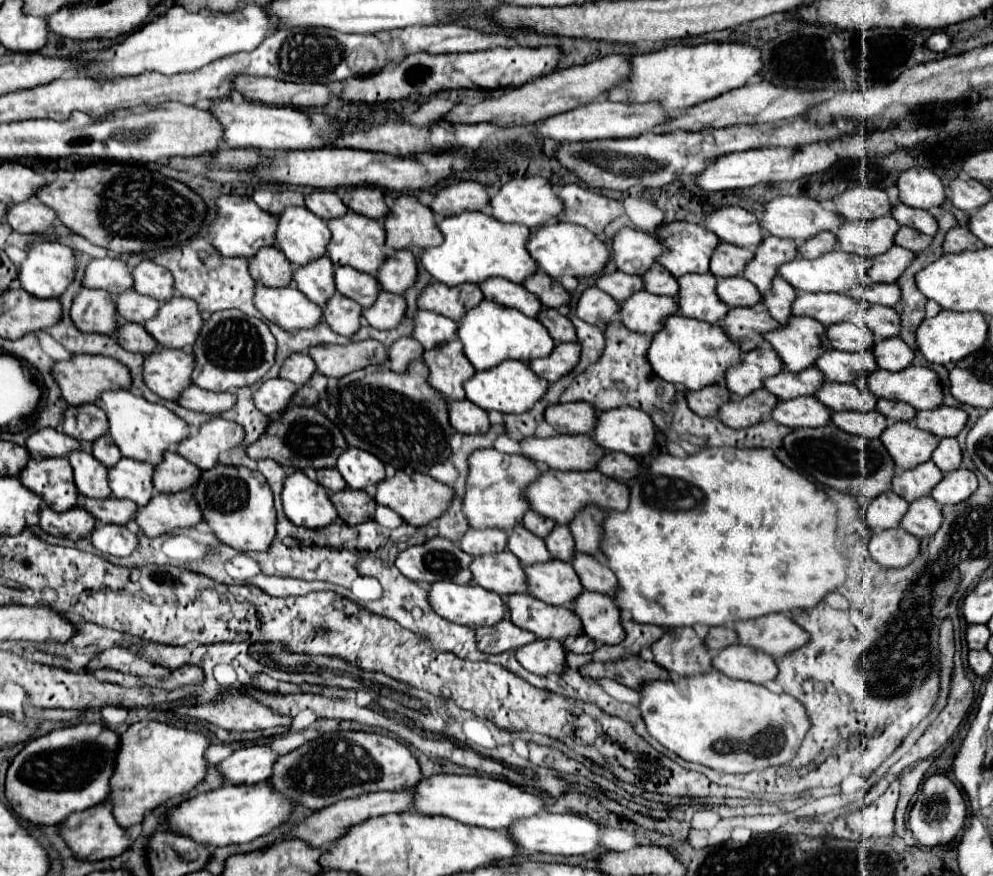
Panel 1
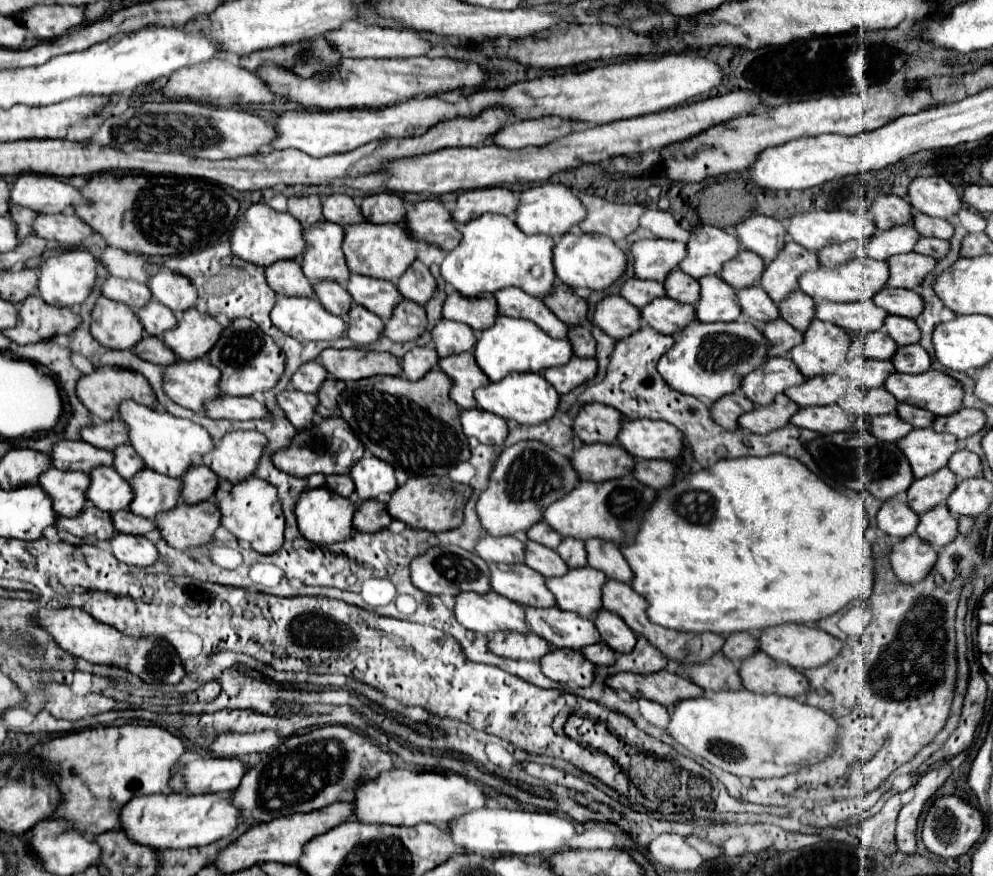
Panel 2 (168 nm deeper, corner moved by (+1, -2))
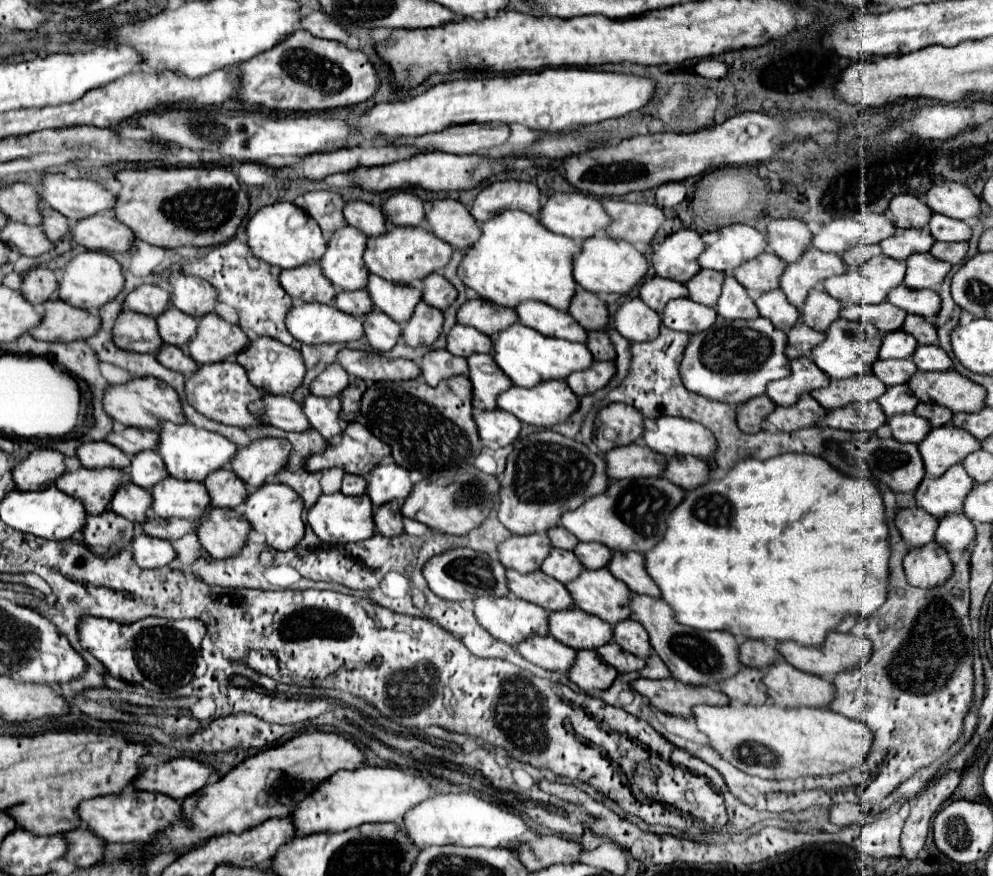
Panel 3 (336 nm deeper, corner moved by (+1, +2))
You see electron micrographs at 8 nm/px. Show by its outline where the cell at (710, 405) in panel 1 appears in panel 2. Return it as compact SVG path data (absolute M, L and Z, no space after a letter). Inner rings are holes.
M734 392L734 394L728 394L720 400L716 400L712 404L712 416L714 420L724 428L724 430L738 430L738 418L750 410L754 410L754 404L744 396L744 392Z

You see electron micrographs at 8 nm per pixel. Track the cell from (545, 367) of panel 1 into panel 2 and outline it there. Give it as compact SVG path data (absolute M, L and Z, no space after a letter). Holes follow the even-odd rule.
M574 356L566 366L548 368L544 372L544 378L560 394L568 394L576 386L592 380L596 376L596 372L598 372L598 368L596 368L596 360L594 358L578 358L578 356Z

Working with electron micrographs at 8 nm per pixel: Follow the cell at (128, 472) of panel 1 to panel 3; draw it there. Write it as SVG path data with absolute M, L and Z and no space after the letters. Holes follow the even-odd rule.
M166 476L154 486L152 498L152 512L160 518L186 518L194 522L210 508L202 482L178 480L174 476Z

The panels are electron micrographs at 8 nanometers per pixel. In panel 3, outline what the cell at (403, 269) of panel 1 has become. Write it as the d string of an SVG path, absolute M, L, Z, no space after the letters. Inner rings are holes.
M428 274L426 278L422 278L422 286L422 300L438 310L448 308L456 298L456 288L442 274Z

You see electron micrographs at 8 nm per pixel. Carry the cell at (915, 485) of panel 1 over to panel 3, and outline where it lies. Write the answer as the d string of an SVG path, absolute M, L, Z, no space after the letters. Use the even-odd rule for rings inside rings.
M962 464L948 468L940 478L924 478L916 488L916 504L940 518L950 512L962 512L964 496L970 492L974 480L966 474Z

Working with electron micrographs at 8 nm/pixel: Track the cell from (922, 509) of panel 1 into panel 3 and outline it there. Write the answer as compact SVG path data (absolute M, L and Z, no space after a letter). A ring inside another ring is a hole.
M960 512L960 514L950 514L942 516L938 520L938 528L934 534L934 540L946 550L946 552L962 552L972 544L976 536L976 530L972 522Z

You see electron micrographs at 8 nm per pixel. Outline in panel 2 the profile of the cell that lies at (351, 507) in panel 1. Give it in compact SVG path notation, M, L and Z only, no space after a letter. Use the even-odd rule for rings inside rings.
M380 500L364 502L354 514L354 528L360 532L378 532L388 528L390 522L392 522L392 516L388 514L386 502L380 502Z

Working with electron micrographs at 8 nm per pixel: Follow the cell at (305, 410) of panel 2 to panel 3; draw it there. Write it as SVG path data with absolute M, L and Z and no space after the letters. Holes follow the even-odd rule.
M306 396L300 402L310 426L320 432L326 440L332 440L332 436L338 436L342 432L340 420L338 420L338 412L340 412L340 398L338 396L330 396L330 398L322 398L322 396Z

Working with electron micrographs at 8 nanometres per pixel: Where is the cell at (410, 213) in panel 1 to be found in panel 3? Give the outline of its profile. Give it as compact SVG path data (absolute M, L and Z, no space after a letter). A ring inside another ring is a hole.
M434 200L426 212L426 224L438 238L454 248L466 248L480 238L476 220L472 220L466 206L458 200Z

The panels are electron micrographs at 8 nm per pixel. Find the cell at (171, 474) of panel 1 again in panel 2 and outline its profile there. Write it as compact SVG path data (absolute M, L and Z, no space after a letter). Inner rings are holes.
M194 466L190 468L182 478L184 490L182 490L182 498L188 504L200 504L204 500L210 500L214 496L216 484L220 482L220 478L206 466Z

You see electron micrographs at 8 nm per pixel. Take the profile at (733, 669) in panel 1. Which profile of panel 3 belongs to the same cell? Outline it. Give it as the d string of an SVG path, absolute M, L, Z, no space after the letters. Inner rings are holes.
M784 658L772 662L764 672L766 694L784 708L828 706L834 698L834 684L816 674L790 666Z

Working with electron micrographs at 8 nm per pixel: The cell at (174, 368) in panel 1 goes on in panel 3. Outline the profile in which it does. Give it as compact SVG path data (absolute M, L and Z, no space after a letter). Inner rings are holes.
M224 360L224 362L198 366L198 370L186 378L184 394L186 394L186 400L190 406L194 406L198 412L202 412L204 416L208 416L216 422L224 422L224 424L232 424L232 426L258 424L258 420L252 418L252 414L248 412L248 404L252 400L258 400L262 396L262 392L252 388L252 384L248 384L248 376L246 376L244 368L240 368L240 364L236 364L236 362Z

